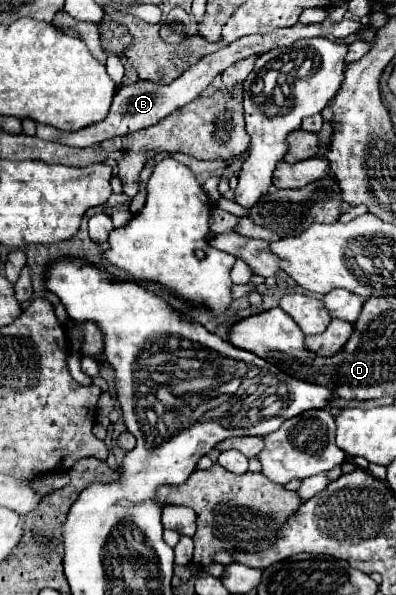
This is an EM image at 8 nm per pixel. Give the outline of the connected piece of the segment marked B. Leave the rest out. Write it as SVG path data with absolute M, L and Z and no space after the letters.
M326 17L322 23L312 23L312 25L304 25L304 23L296 23L288 29L274 29L272 33L266 33L266 35L246 35L246 37L240 37L238 41L222 47L220 51L216 53L210 53L206 57L202 57L196 65L192 65L190 69L186 69L178 79L174 79L172 83L152 83L152 81L136 81L132 85L126 85L122 89L118 89L116 97L114 97L114 103L110 107L110 113L104 121L100 123L94 123L94 125L88 125L84 129L78 129L78 131L60 131L52 125L38 125L36 127L36 137L42 139L42 141L60 141L62 145L68 145L68 147L90 147L90 145L98 145L102 143L104 139L110 139L110 137L118 137L118 135L128 135L132 131L138 131L138 129L144 129L144 127L150 127L150 125L156 125L162 117L170 115L174 109L178 109L180 105L186 105L190 101L194 101L212 81L216 75L220 75L226 67L234 65L236 61L240 59L246 59L250 55L256 55L256 53L266 53L270 49L276 49L276 47L284 47L284 45L292 45L296 43L298 39L306 39L306 37L316 37L316 35L334 35L334 37L346 37L346 35L352 35L352 33L362 33L370 27L364 27L360 21L356 19L342 19L342 21L332 21L330 17Z

